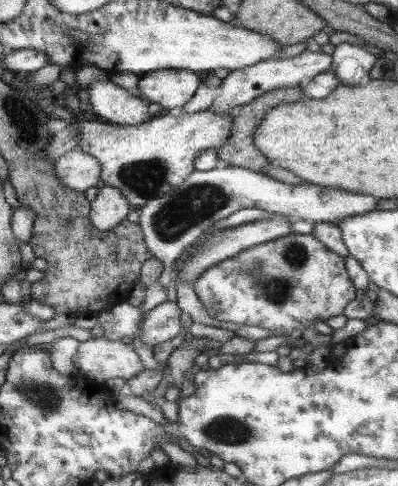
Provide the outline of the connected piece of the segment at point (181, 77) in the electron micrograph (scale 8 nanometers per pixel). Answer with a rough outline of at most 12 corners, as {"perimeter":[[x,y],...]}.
{"perimeter":[[190,70],[139,76],[137,93],[163,112],[182,111],[199,78]]}

